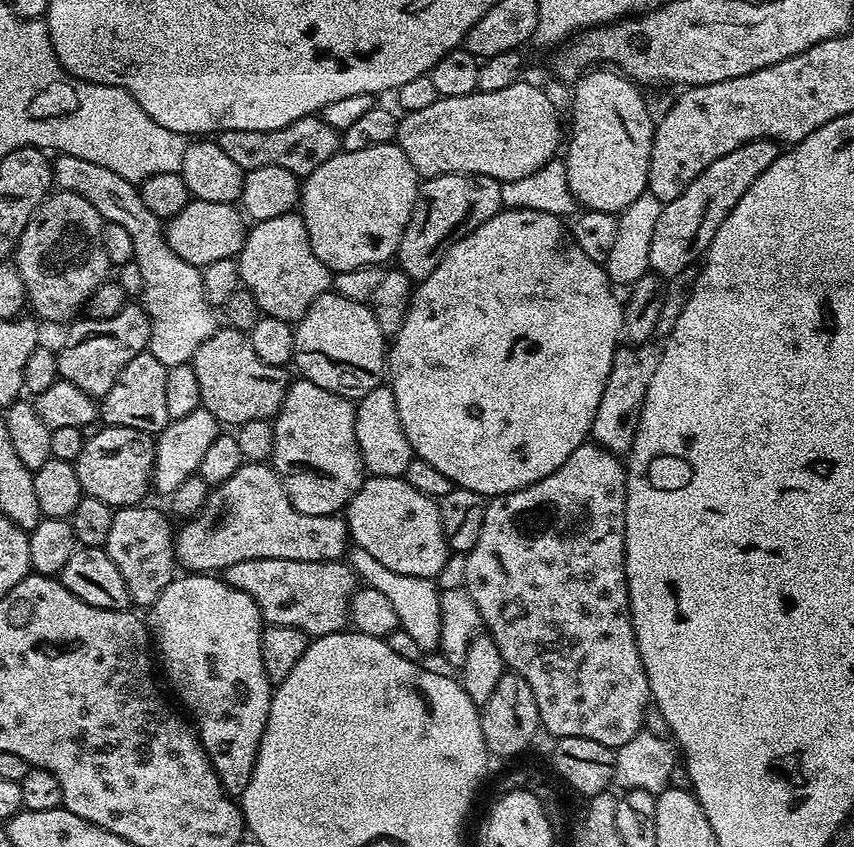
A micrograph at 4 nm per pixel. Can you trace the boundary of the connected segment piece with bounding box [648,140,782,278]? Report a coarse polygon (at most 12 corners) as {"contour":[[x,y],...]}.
{"contour":[[755,140],[710,162],[661,207],[649,269],[708,251],[738,198],[780,157]]}

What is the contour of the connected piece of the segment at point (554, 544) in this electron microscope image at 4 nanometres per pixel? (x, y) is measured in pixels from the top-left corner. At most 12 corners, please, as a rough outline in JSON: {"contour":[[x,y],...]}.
{"contour":[[586,442],[488,500],[464,587],[552,738],[650,707],[628,478]]}

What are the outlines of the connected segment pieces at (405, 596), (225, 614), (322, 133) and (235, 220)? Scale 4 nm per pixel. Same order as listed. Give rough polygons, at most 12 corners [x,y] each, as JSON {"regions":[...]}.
{"regions":[[[353,547],[346,556],[367,587],[382,590],[421,653],[440,647],[435,579],[386,570]],[[180,574],[146,627],[222,786],[243,796],[274,691],[266,621]],[[319,115],[278,130],[215,137],[245,172],[282,166],[307,178],[342,148]],[[189,199],[168,245],[194,267],[239,257],[236,204]]]}

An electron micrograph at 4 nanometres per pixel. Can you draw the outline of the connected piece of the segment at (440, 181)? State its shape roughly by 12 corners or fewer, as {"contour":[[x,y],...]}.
{"contour":[[427,177],[395,259],[425,280],[501,211],[501,181]]}

